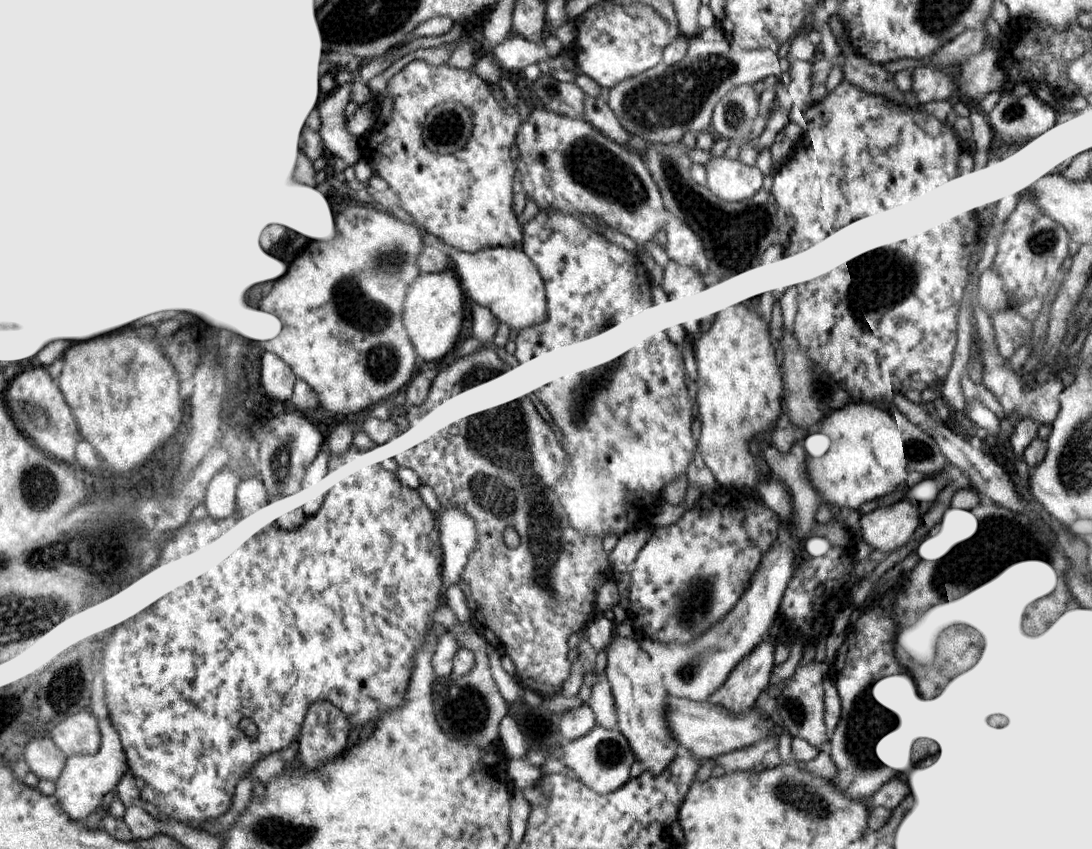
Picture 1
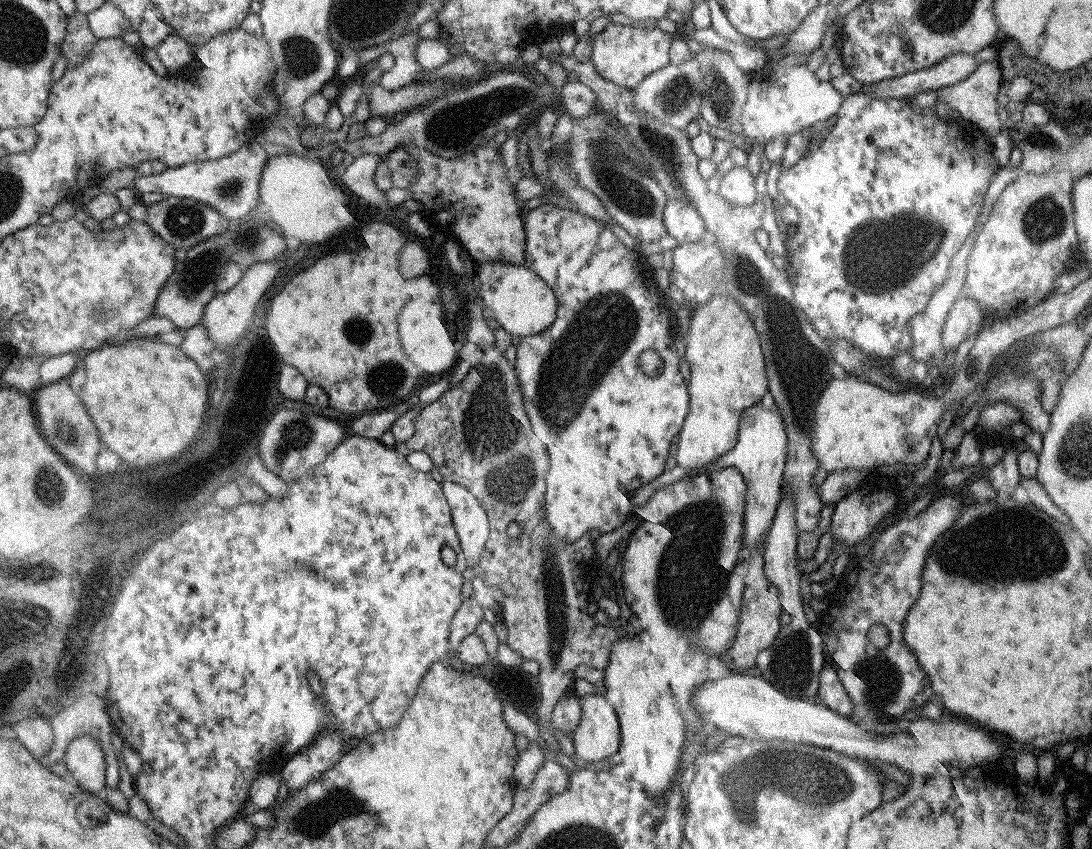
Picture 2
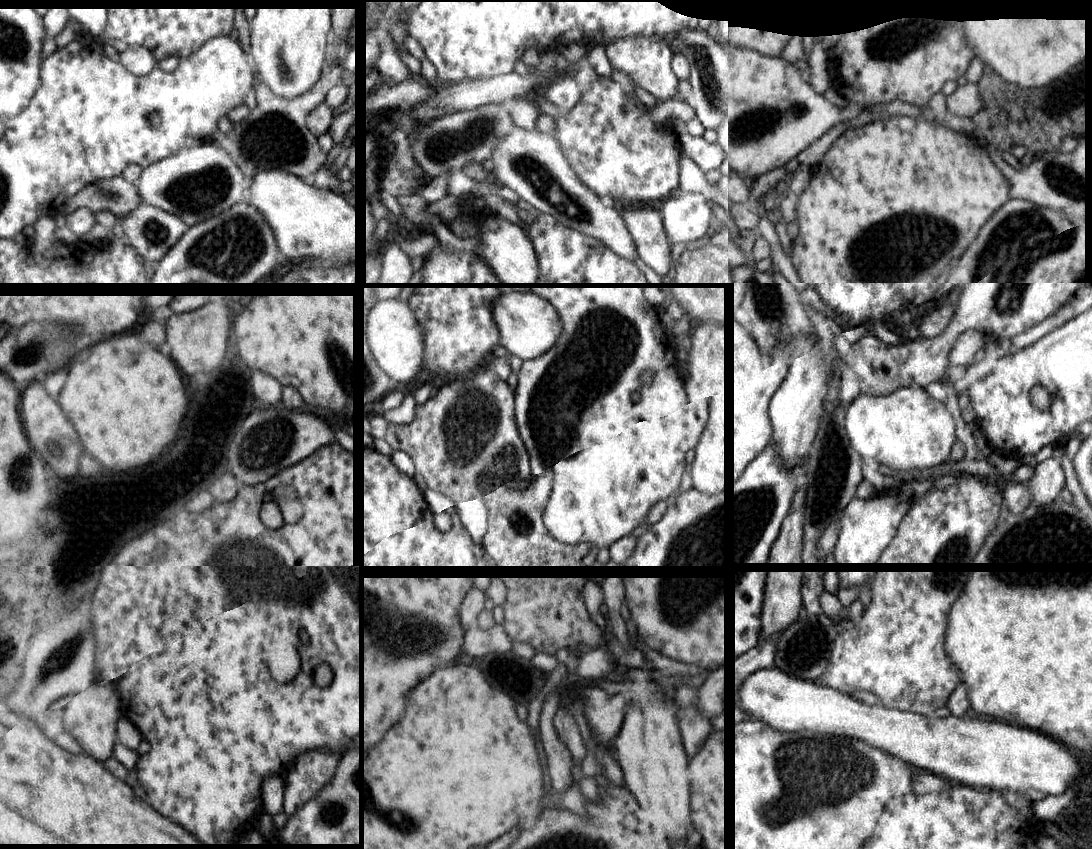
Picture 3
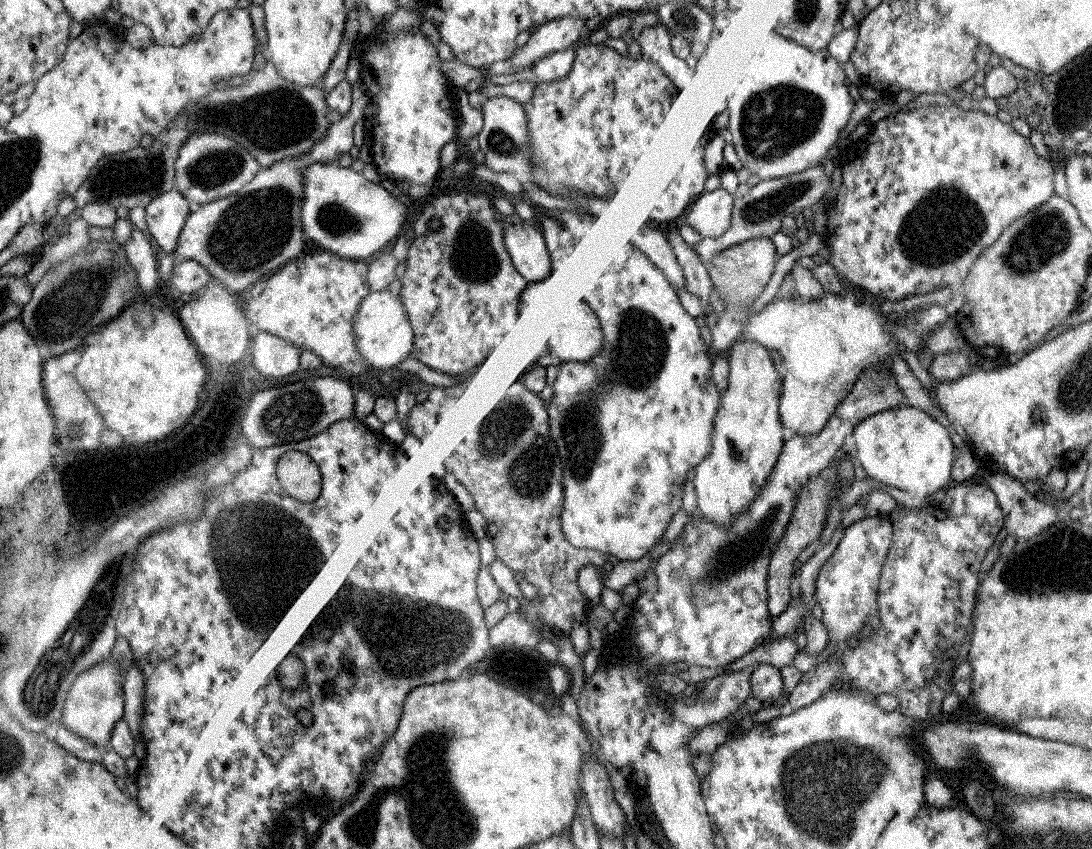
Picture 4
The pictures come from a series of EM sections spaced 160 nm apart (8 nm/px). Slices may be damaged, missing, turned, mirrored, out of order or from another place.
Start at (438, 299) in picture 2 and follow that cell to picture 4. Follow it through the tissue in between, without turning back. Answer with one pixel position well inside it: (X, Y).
(384, 334)

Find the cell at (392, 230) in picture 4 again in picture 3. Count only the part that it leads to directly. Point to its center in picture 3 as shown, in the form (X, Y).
(309, 222)

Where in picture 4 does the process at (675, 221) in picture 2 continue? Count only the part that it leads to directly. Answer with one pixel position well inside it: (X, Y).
(712, 215)

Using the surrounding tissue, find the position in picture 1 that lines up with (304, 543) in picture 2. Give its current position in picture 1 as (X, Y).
(302, 549)

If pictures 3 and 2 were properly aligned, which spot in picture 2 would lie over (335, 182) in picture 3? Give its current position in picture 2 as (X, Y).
(348, 162)

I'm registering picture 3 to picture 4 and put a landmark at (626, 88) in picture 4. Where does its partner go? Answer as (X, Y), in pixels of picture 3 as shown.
(630, 104)

